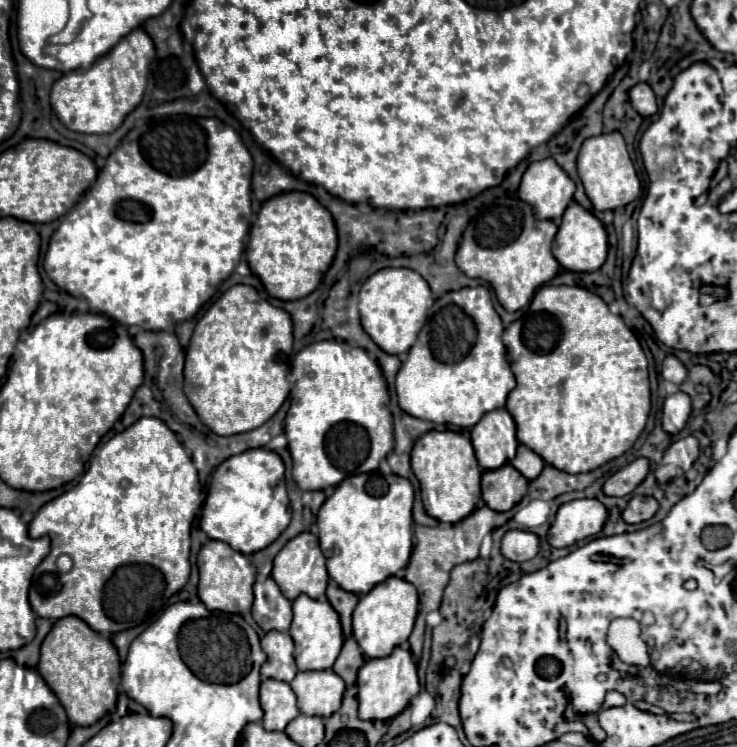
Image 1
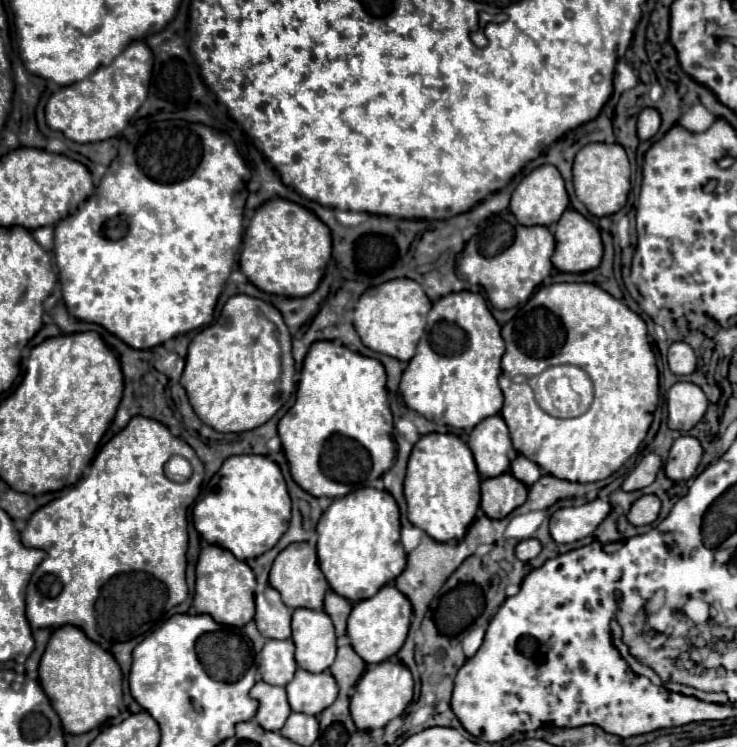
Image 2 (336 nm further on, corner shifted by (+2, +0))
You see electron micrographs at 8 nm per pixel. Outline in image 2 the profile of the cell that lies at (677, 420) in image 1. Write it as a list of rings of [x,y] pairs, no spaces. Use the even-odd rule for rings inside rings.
[[[674,383],[668,391],[668,427],[688,433],[706,413],[708,399],[694,383]]]

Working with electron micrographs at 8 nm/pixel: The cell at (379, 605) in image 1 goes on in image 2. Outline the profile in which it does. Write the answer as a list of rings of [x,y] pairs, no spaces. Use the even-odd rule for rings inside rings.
[[[384,585],[374,597],[364,599],[354,605],[350,617],[348,617],[348,637],[352,641],[354,651],[368,663],[376,665],[392,655],[396,655],[408,635],[410,629],[410,617],[412,617],[412,605],[400,591],[396,591],[394,585]]]

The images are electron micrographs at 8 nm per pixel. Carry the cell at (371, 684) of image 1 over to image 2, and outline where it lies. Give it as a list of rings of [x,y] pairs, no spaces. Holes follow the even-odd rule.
[[[384,661],[384,663],[370,667],[360,677],[360,683],[356,685],[356,693],[350,701],[350,713],[360,731],[382,729],[388,721],[402,715],[402,711],[412,701],[412,697],[414,697],[414,679],[412,679],[412,673],[408,671],[408,667],[402,663]]]

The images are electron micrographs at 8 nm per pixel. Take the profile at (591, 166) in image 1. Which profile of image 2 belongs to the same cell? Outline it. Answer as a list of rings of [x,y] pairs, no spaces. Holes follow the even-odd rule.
[[[588,143],[582,147],[574,159],[574,189],[576,197],[596,217],[606,217],[620,211],[630,191],[630,163],[624,147],[618,143]]]

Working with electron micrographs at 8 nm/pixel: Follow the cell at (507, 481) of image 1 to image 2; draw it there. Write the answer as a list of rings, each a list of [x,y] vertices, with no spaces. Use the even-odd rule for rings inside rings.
[[[510,473],[492,477],[492,479],[484,479],[482,481],[482,511],[490,517],[490,519],[504,519],[508,517],[516,507],[524,505],[528,495],[528,487],[524,483],[520,483],[516,477],[512,477]]]

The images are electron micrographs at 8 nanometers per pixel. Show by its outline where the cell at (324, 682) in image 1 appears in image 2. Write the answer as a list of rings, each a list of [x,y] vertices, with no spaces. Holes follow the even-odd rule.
[[[298,669],[288,685],[290,685],[292,711],[300,711],[306,715],[322,713],[338,697],[338,685],[336,679],[330,675],[330,671],[310,673]]]

